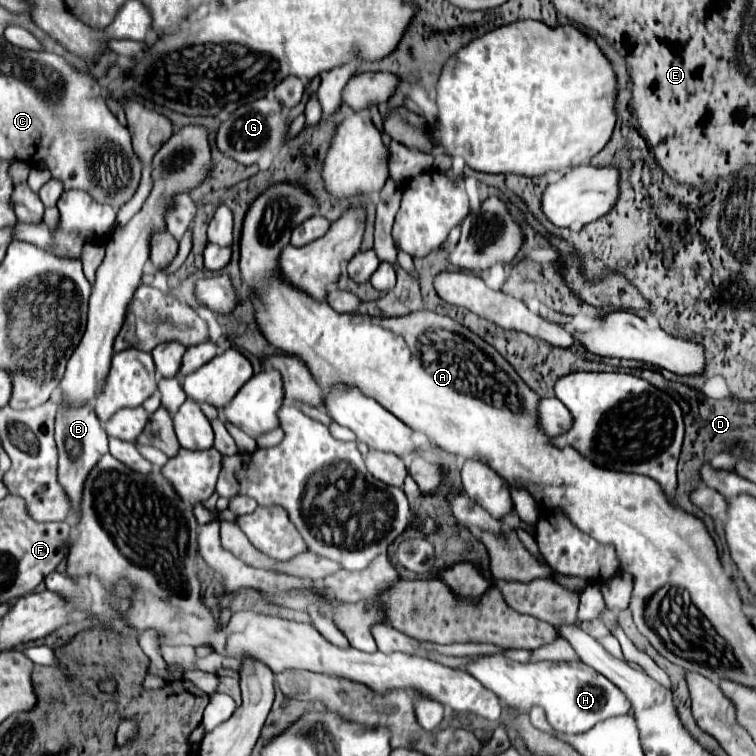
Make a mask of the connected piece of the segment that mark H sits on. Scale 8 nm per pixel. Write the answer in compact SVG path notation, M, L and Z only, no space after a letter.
M478 655L464 668L486 689L494 691L504 705L514 705L520 711L530 711L532 705L540 705L546 711L546 719L556 733L576 735L592 729L596 723L624 715L630 709L626 695L606 677L590 669L586 663L518 663L501 655Z

